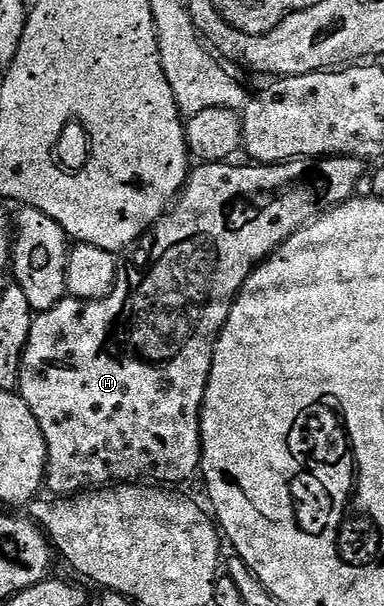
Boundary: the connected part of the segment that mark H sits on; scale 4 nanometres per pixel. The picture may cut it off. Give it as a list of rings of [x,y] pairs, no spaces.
[[[296,157],[293,161],[284,161],[276,165],[263,165],[261,163],[245,163],[246,165],[234,165],[235,163],[202,163],[197,167],[191,168],[189,177],[186,178],[185,185],[182,186],[182,192],[178,194],[173,205],[167,209],[165,215],[151,228],[147,229],[141,237],[138,238],[133,246],[132,254],[134,258],[131,261],[121,262],[120,268],[117,270],[114,286],[112,291],[102,301],[75,301],[67,299],[56,303],[56,307],[52,307],[48,311],[37,314],[32,323],[32,331],[28,335],[28,347],[24,347],[24,359],[20,363],[20,383],[16,390],[19,397],[24,399],[24,403],[28,403],[28,407],[32,411],[32,415],[36,415],[36,423],[40,423],[40,431],[44,431],[44,443],[46,444],[46,480],[44,482],[47,490],[51,489],[51,494],[68,497],[83,491],[97,489],[99,487],[109,487],[115,483],[165,483],[167,486],[174,487],[177,481],[186,481],[190,476],[199,472],[202,464],[202,400],[206,394],[206,384],[210,378],[210,368],[212,367],[212,359],[214,358],[214,348],[218,342],[218,336],[222,333],[224,323],[228,319],[228,315],[234,306],[234,300],[237,299],[242,284],[250,277],[252,270],[258,268],[278,246],[285,243],[294,233],[299,233],[303,227],[312,221],[318,220],[320,210],[326,211],[336,205],[343,205],[344,202],[351,200],[355,196],[354,188],[358,185],[358,180],[362,176],[365,178],[367,162],[361,157]]]

